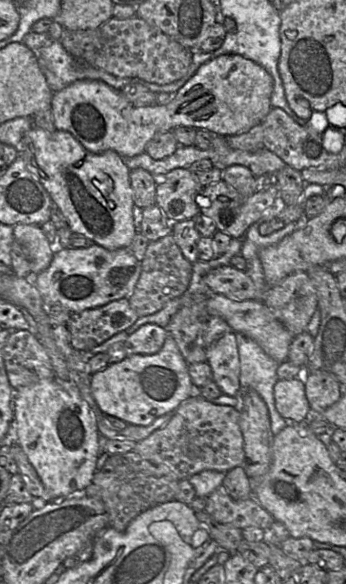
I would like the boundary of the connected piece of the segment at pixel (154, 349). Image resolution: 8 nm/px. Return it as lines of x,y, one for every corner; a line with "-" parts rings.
148,323
141,326
123,342
127,356
134,354
152,355
159,352
168,337
165,328

